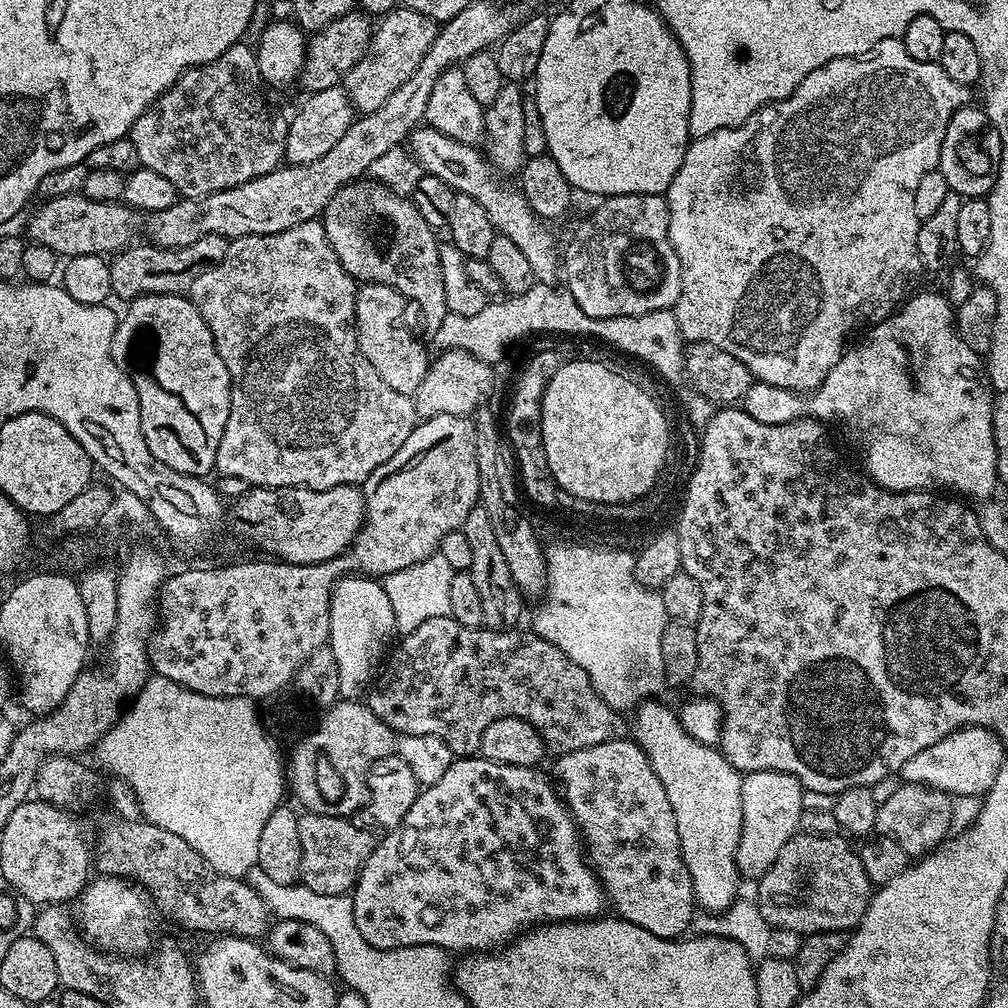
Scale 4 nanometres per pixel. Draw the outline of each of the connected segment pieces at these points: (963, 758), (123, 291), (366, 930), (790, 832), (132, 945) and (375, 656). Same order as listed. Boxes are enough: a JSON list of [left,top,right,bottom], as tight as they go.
[[899,728,1006,798],[110,234,230,302],[350,755,606,954],[736,772,806,878],[78,875,154,954],[327,574,397,700]]

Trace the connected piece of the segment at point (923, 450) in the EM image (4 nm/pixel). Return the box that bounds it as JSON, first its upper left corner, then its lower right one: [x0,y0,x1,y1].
[807,291,998,502]

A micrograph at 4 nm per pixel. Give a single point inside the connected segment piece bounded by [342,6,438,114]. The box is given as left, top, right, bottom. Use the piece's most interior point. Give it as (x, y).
(400, 41)

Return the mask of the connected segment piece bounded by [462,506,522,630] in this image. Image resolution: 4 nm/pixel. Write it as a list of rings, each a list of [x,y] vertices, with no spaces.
[[[477,506],[466,514],[466,522],[462,529],[470,541],[472,553],[471,573],[474,578],[474,587],[482,598],[482,618],[489,628],[508,630],[520,616],[520,600],[522,593],[510,574],[510,566],[506,566],[506,557],[498,547],[498,538],[494,538],[494,526],[490,526],[490,518],[483,506]]]

